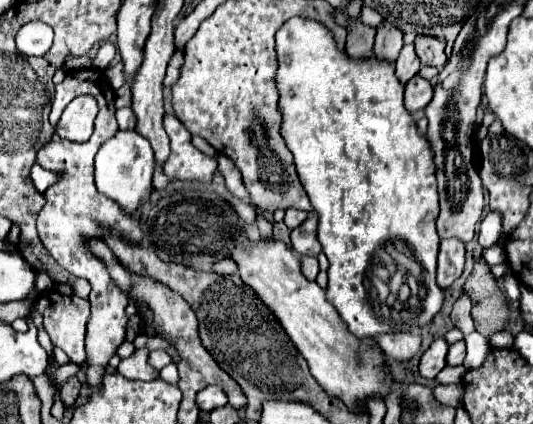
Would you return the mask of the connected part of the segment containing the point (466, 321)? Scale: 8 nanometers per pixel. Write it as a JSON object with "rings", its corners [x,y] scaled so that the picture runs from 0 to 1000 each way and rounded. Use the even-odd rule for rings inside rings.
{"rings":[[[867,693],[859,703],[859,712],[852,717],[852,731],[848,731],[848,759],[852,769],[874,792],[882,783],[889,783],[889,755],[886,755],[886,741],[882,741],[882,708],[874,693]]]}

